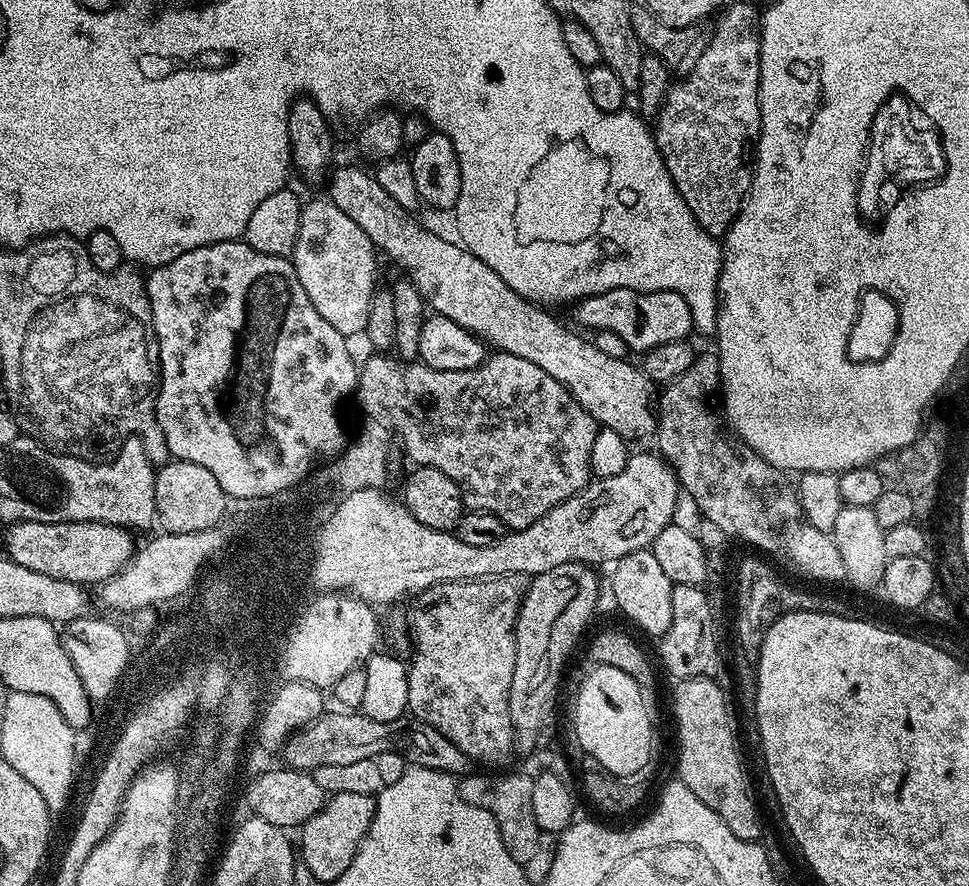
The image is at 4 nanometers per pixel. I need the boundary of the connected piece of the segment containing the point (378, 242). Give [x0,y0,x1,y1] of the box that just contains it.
[327,164,657,442]

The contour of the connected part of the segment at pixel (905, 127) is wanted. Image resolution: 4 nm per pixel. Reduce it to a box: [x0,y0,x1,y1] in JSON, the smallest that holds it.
[860,94,944,217]

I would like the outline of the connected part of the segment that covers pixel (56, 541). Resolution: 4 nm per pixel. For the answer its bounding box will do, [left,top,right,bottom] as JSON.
[4,520,134,586]

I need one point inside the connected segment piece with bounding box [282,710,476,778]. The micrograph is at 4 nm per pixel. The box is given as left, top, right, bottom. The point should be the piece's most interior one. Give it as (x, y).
(337, 738)

